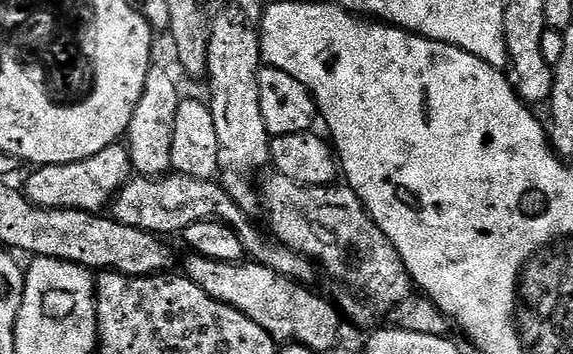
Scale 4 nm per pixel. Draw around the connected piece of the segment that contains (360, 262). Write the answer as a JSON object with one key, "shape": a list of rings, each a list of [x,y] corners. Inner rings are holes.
{"shape":[[[275,173],[261,185],[261,205],[267,209],[267,221],[271,224],[269,233],[279,244],[305,255],[314,261],[320,270],[323,269],[339,285],[347,288],[348,297],[337,301],[342,310],[355,325],[371,325],[383,323],[387,316],[407,304],[413,297],[413,282],[401,255],[397,255],[397,247],[389,243],[385,231],[373,223],[369,211],[361,203],[359,196],[342,184],[333,185],[298,185],[293,179],[285,179],[285,175]]]}

